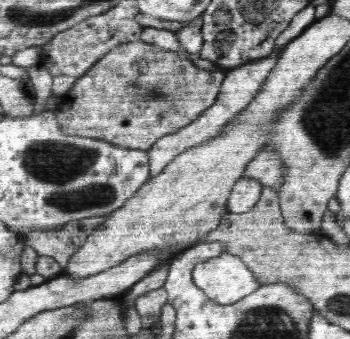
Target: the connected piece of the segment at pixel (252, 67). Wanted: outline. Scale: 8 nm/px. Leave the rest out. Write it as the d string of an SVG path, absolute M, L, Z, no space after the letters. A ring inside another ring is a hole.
M275 47L272 53L268 53L268 57L262 57L262 59L256 59L256 61L226 71L225 78L221 83L220 93L212 107L201 113L192 123L185 125L176 133L161 137L158 141L155 141L150 149L147 149L150 177L156 177L183 151L193 148L195 145L203 144L214 136L219 136L227 123L230 120L235 120L235 117L239 116L239 113L250 105L253 97L259 92L260 86L263 86L263 81L269 76L270 70L279 60L281 51L282 47Z

